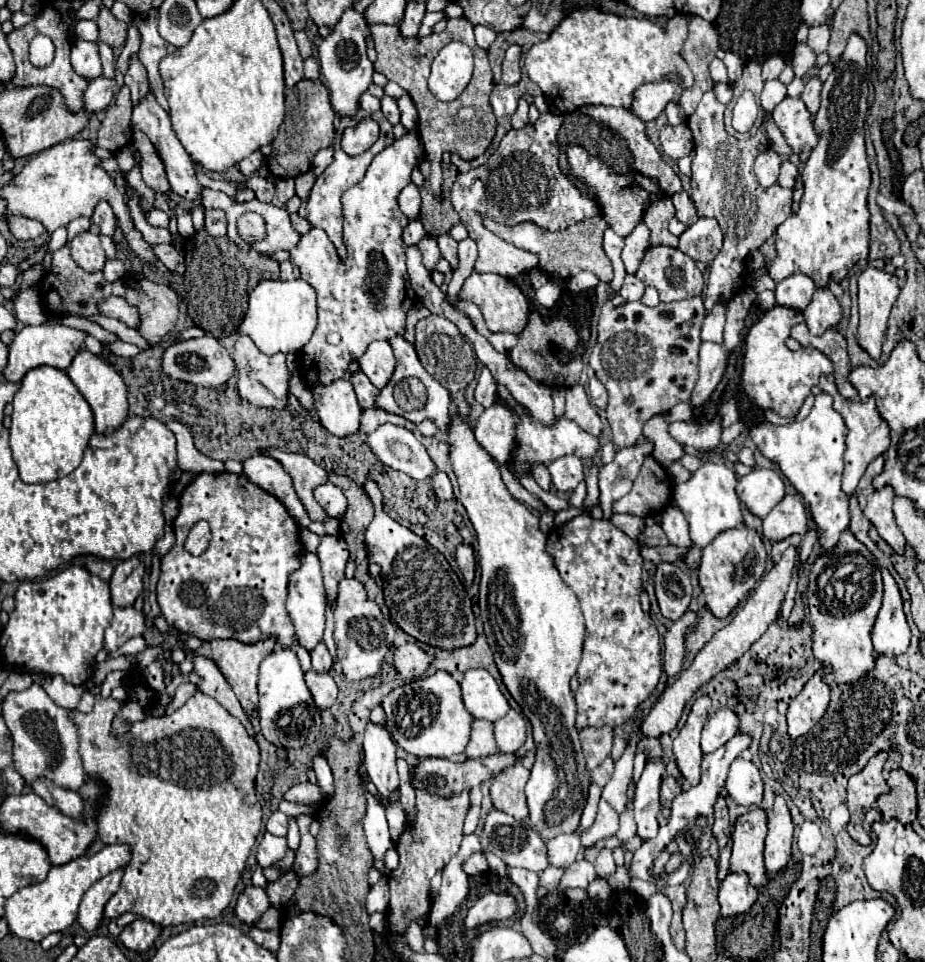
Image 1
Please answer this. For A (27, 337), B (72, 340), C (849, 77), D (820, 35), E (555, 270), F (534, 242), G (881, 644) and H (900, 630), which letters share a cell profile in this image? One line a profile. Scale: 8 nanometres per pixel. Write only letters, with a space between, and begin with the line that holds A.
A B
C
D
E F
G H

